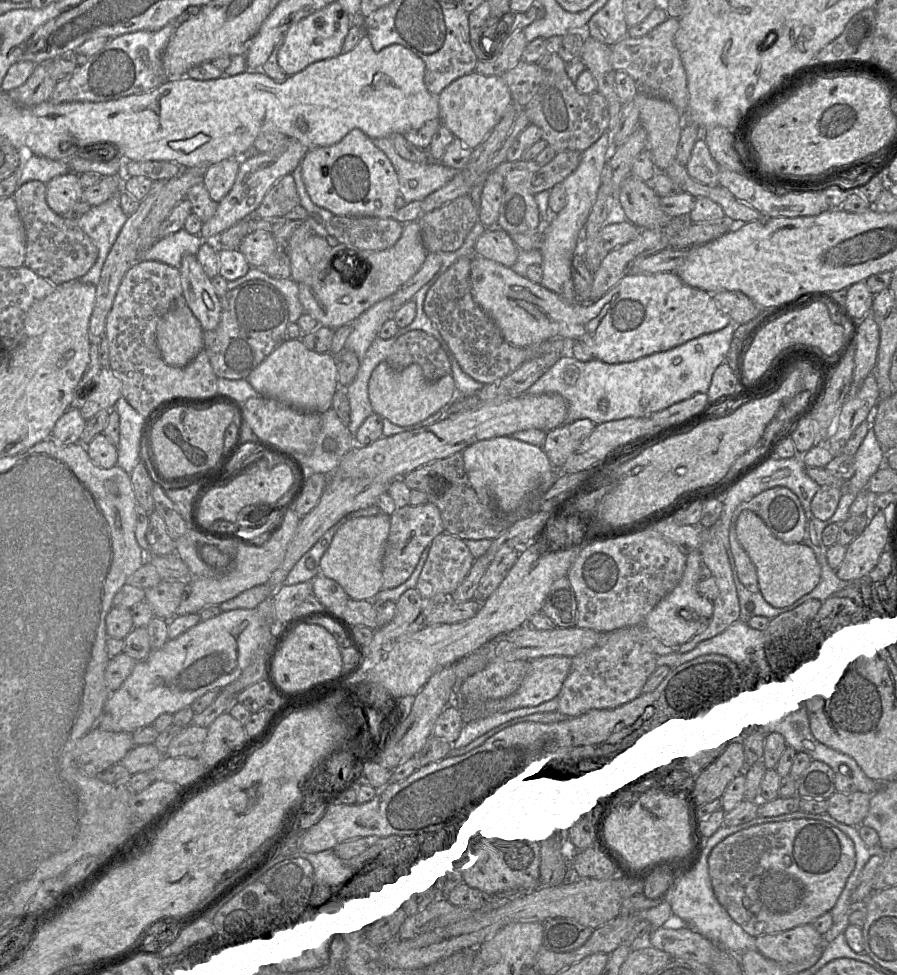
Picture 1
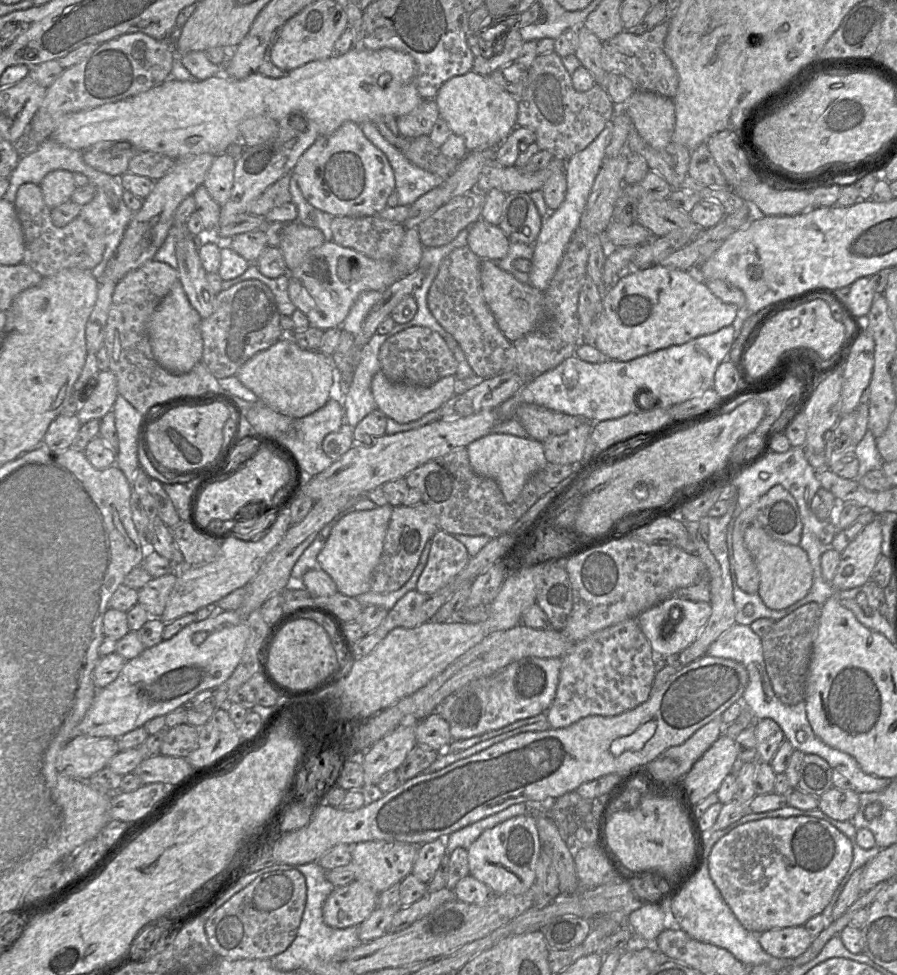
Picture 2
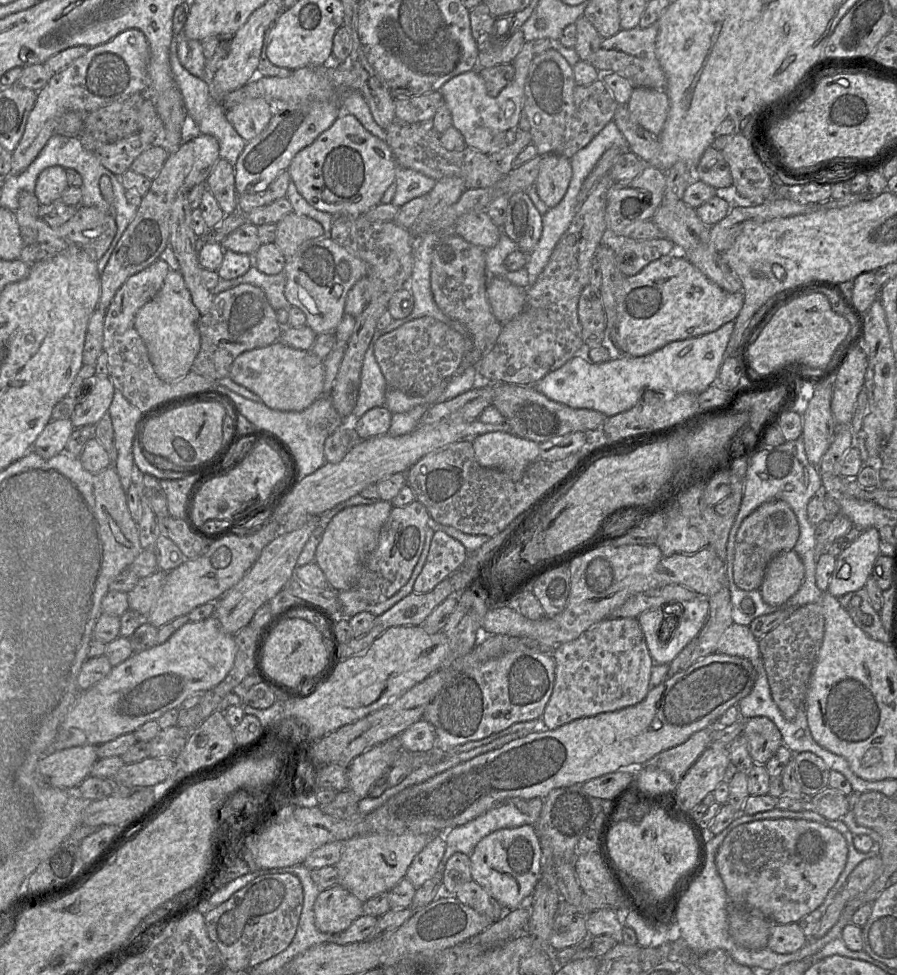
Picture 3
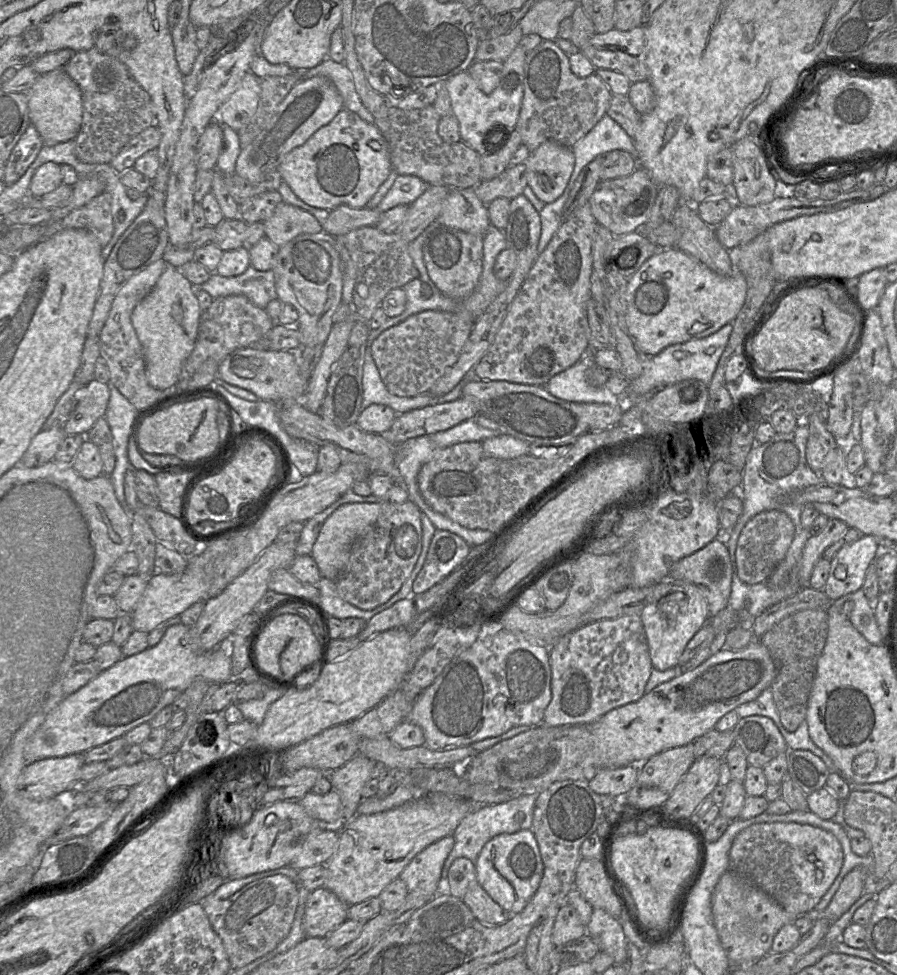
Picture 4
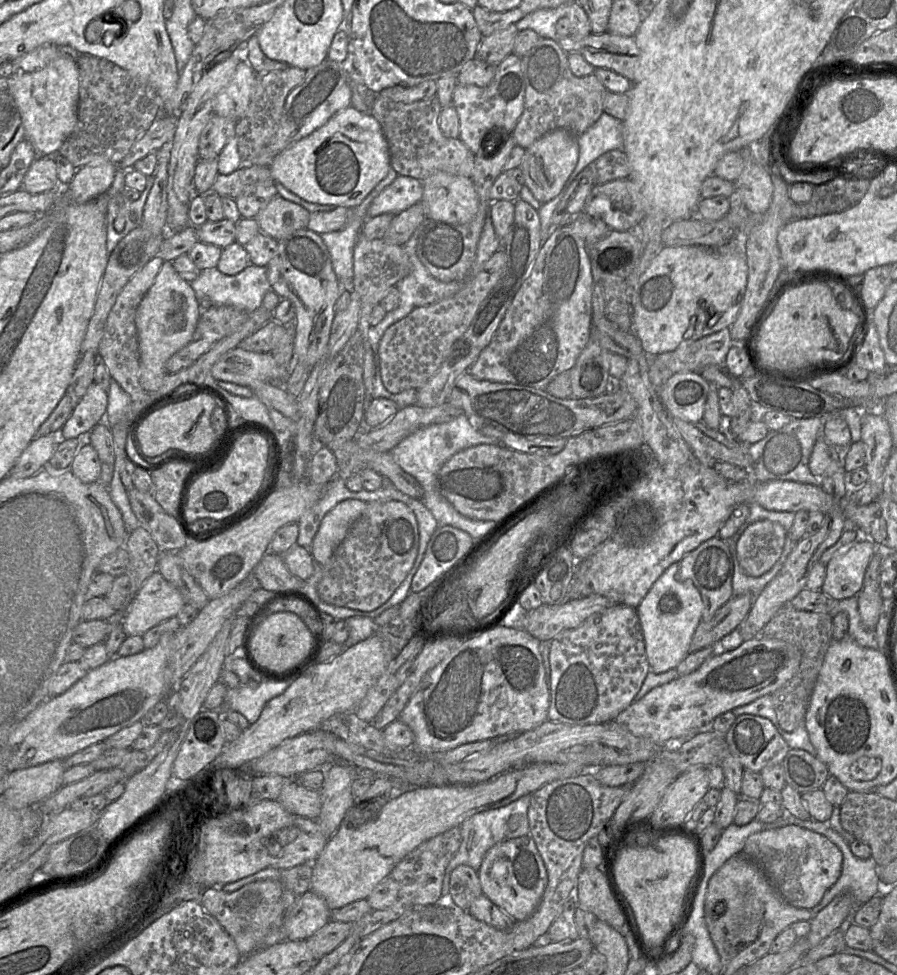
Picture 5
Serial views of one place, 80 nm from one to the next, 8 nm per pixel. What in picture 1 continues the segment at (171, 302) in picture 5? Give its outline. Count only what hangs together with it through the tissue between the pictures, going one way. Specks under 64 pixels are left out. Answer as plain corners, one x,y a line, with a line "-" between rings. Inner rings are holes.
182,296
159,320
156,341
164,362
184,367
203,349
203,329

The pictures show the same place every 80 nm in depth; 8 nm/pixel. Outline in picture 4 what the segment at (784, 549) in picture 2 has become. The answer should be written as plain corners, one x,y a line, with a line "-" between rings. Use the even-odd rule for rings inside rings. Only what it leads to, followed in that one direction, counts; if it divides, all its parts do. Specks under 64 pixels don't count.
780,510
762,511
753,516
742,529
735,550
735,565
739,579
749,585
765,582
784,559
795,534
790,517

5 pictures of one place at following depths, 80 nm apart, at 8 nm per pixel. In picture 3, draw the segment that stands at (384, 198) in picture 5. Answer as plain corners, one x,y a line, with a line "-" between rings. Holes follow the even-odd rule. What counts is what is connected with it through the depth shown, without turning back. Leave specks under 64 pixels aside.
396,164
396,193
392,204
401,207
413,199
429,194
437,181
420,172

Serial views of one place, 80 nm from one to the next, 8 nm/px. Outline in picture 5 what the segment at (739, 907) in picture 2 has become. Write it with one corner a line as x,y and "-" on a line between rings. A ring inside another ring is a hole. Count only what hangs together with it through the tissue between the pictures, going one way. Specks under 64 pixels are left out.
787,825
750,835
741,851
758,866
768,882
790,905
812,909
839,879
843,855
827,837
797,825

